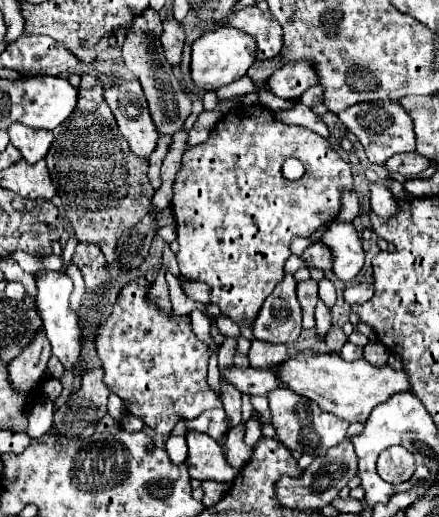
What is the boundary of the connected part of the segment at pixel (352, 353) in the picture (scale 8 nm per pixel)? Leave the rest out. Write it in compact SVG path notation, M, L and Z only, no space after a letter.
M346 343L346 345L342 347L340 355L342 355L344 361L356 361L356 359L362 359L362 357L364 357L364 351L362 351L362 347L358 347L358 345L354 345L354 343Z

